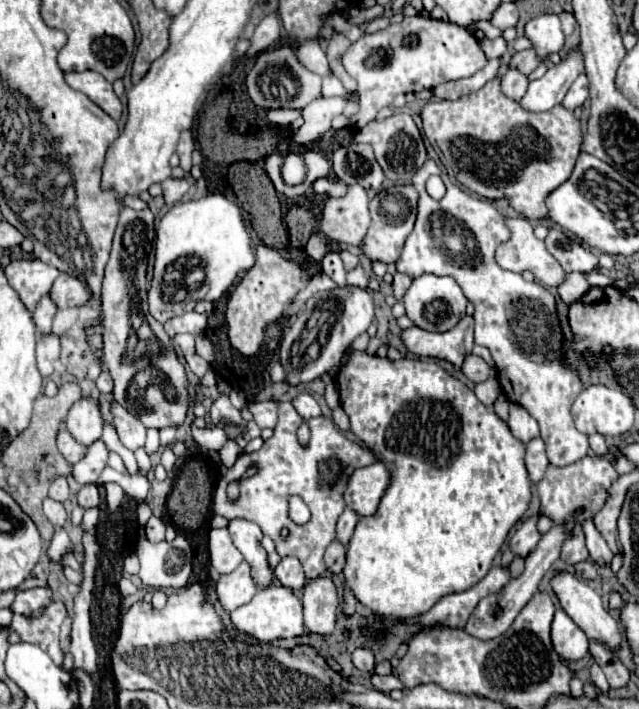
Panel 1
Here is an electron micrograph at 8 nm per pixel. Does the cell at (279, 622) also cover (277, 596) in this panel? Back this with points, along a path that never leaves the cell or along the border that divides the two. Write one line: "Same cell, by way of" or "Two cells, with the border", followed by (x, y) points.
Same cell, by way of (282, 607)

